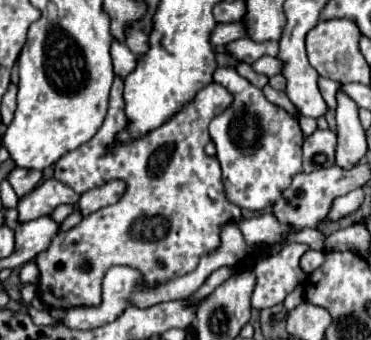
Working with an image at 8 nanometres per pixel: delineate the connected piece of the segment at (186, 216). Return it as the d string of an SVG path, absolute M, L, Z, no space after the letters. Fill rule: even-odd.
M115 78L103 126L89 142L55 164L55 178L69 184L75 192L87 192L113 178L125 180L129 188L117 204L89 214L75 228L57 234L49 248L37 256L41 270L39 296L45 306L99 306L102 281L111 266L137 268L147 280L175 278L193 272L201 256L221 246L221 226L237 222L241 208L227 202L219 162L205 154L205 144L209 142L209 122L229 108L231 102L233 96L225 86L211 82L167 124L139 140L117 146L113 138L127 126L127 118L123 112L123 84ZM85 262L91 264L87 272L81 270Z

